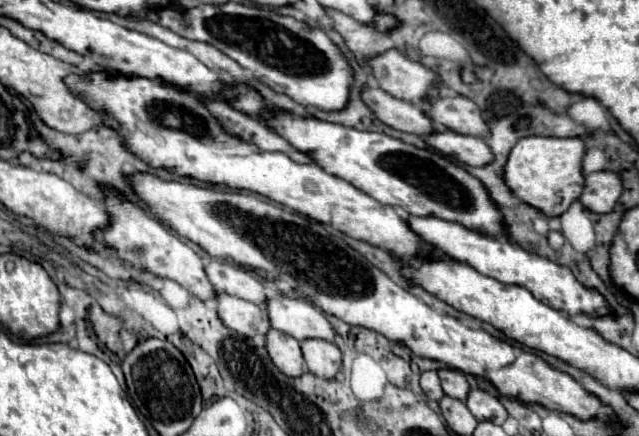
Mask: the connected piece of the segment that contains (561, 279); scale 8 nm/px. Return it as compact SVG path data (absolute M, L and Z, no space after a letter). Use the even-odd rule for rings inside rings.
M409 216L407 218L411 230L425 240L427 244L439 248L443 254L473 266L477 272L491 276L503 284L517 284L527 288L537 300L543 300L547 306L565 312L569 316L575 314L587 314L587 316L601 316L609 312L609 306L605 302L603 296L599 296L599 292L595 290L587 290L583 288L575 276L571 274L571 270L567 266L559 266L547 258L541 258L537 254L529 254L525 252L521 246L513 246L507 238L493 238L493 236L485 236L481 232L469 230L463 224L457 222L449 222L449 220L441 220L435 216Z

